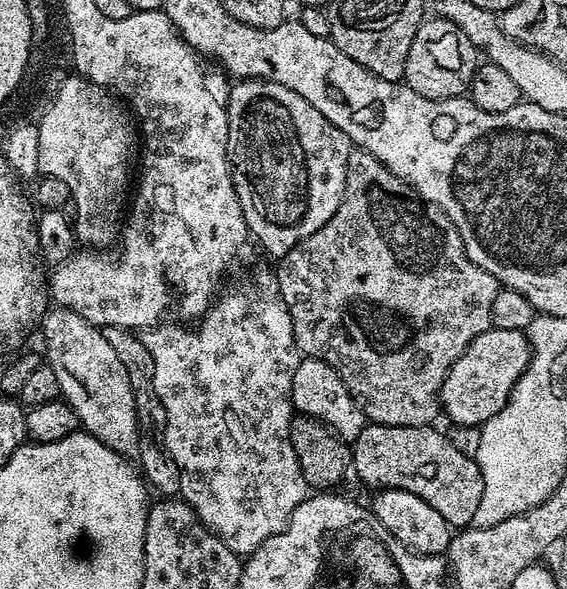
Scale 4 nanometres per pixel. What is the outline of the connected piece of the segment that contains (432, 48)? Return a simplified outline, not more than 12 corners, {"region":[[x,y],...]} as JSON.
{"region":[[423,19],[405,87],[465,97],[480,53],[460,26]]}

